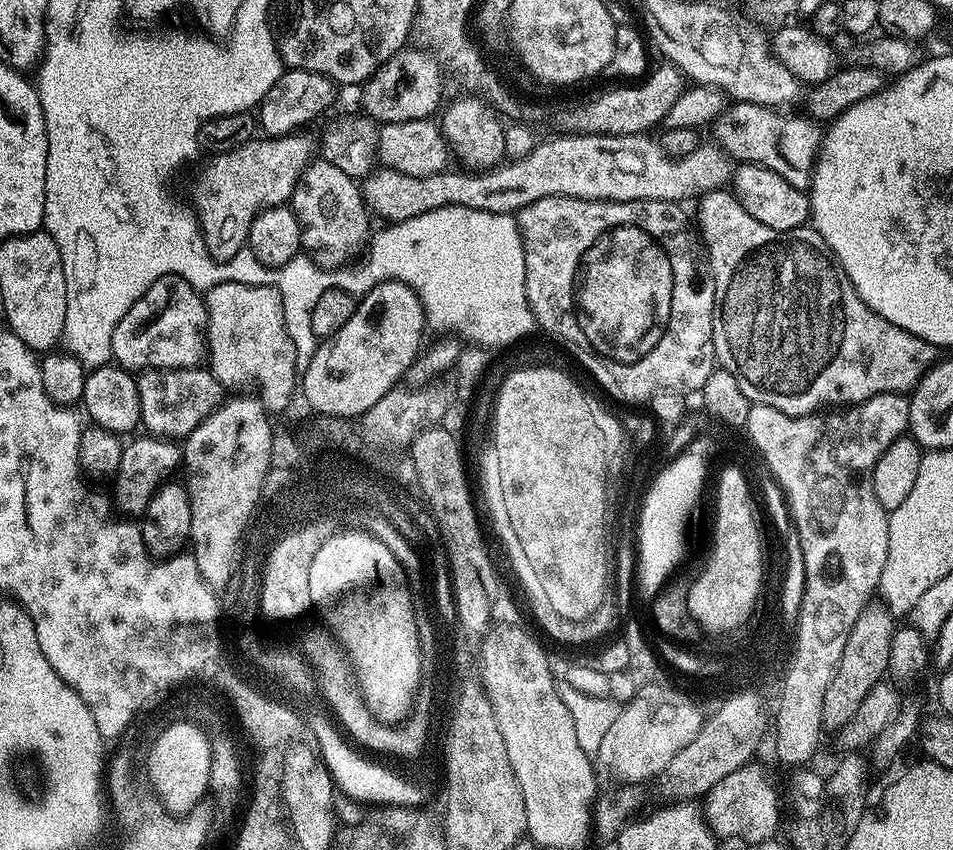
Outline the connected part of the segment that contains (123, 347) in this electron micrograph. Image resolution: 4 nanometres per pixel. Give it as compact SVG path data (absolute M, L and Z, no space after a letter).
M164 276L118 322L114 330L112 360L129 370L194 368L206 356L208 311L204 297L181 276Z

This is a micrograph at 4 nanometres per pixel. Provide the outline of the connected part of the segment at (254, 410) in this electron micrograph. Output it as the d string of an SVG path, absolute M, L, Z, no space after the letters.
M236 394L233 400L225 399L219 407L215 408L210 415L201 422L200 425L193 432L186 437L182 444L182 468L183 471L188 471L188 480L186 479L186 487L188 490L188 497L190 498L190 530L192 535L190 537L190 552L196 557L196 565L202 574L202 578L208 584L219 586L235 578L236 572L232 567L240 560L240 537L245 535L245 530L241 527L244 524L245 516L248 512L260 503L259 492L262 490L263 479L266 478L267 467L270 466L271 442L274 429L273 422L270 419L270 414L264 409L264 404L255 395L240 396L244 394Z

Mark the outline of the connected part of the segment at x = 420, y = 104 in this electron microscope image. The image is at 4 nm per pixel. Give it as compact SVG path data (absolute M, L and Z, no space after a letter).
M420 46L409 47L407 52L408 60L404 54L391 56L363 85L365 108L363 111L381 125L435 117L445 99L446 76L440 67L440 61L431 51Z

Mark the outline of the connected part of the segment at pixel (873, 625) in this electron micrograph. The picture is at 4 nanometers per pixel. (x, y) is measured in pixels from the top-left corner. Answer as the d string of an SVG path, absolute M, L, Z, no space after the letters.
M869 606L854 622L850 630L850 638L846 638L846 646L842 650L842 658L836 667L830 686L826 686L826 698L822 698L823 731L839 733L851 722L854 714L862 711L866 698L873 695L876 683L888 672L894 617L884 606Z

